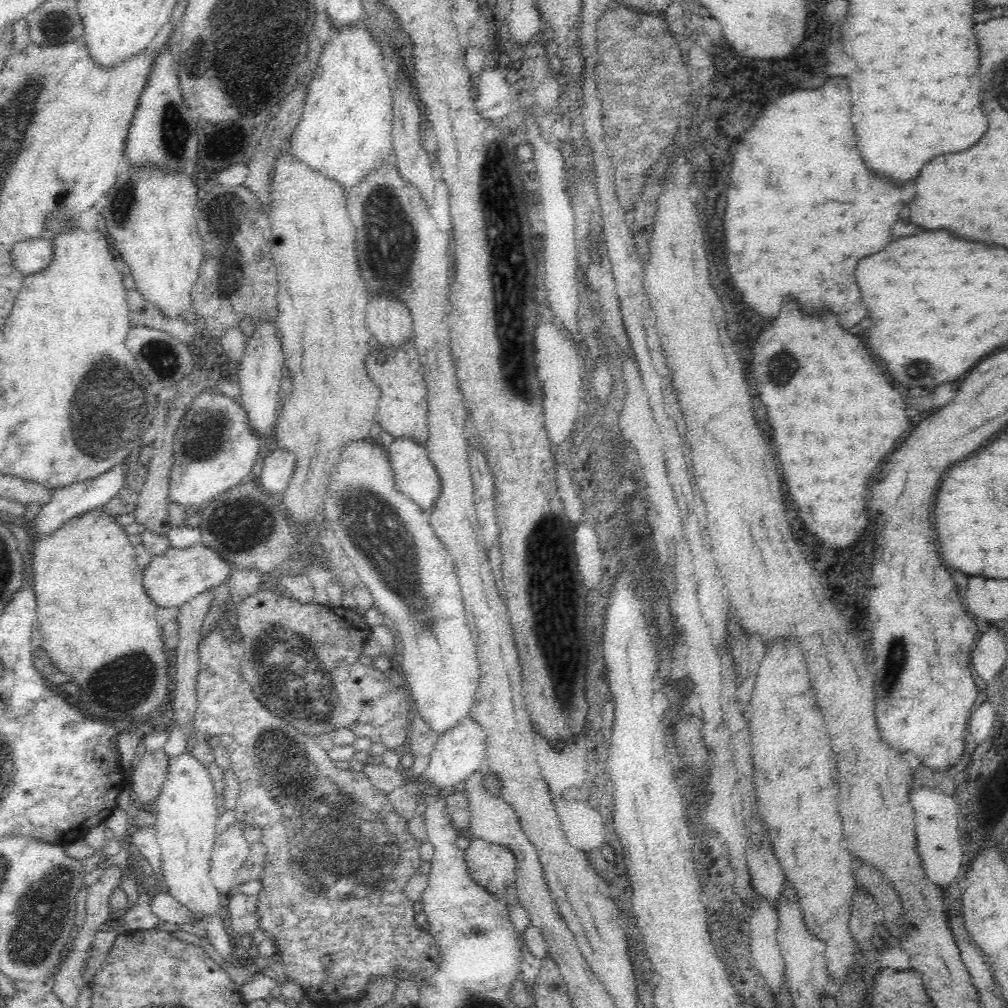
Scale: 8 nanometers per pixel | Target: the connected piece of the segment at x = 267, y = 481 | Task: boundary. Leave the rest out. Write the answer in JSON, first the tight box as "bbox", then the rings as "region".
{"bbox":[258,447,294,497],"region":[[[273,447],[264,459],[262,473],[258,478],[260,488],[279,497],[294,473],[294,464],[294,453]]]}

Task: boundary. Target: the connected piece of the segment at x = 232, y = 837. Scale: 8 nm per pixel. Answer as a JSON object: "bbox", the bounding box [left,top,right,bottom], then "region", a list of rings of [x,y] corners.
{"bbox":[210,823,250,899],"region":[[[234,823],[228,830],[216,836],[211,854],[210,878],[223,899],[236,891],[233,878],[248,858],[250,843],[242,837],[244,824]]]}

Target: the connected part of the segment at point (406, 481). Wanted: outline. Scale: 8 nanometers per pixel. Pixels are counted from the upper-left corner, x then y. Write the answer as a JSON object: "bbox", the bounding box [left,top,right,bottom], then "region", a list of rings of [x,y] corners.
{"bbox":[386,437,441,511],"region":[[[400,437],[386,448],[394,485],[400,495],[412,499],[420,511],[429,511],[441,491],[440,477],[428,459],[426,444]]]}

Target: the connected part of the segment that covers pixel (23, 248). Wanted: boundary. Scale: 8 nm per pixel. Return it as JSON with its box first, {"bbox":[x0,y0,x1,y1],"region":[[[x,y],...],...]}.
{"bbox":[11,238,54,276],"region":[[[34,238],[34,240],[16,243],[11,248],[14,267],[25,276],[44,272],[54,260],[53,243],[44,238]]]}

